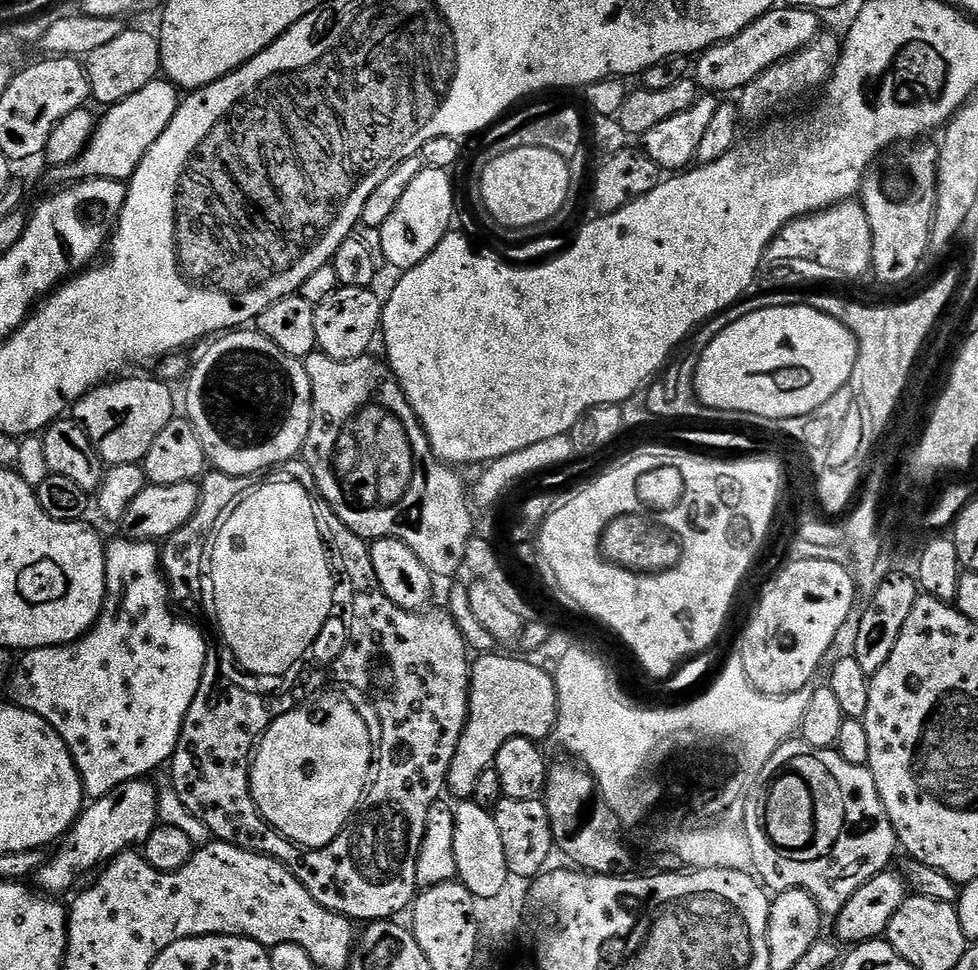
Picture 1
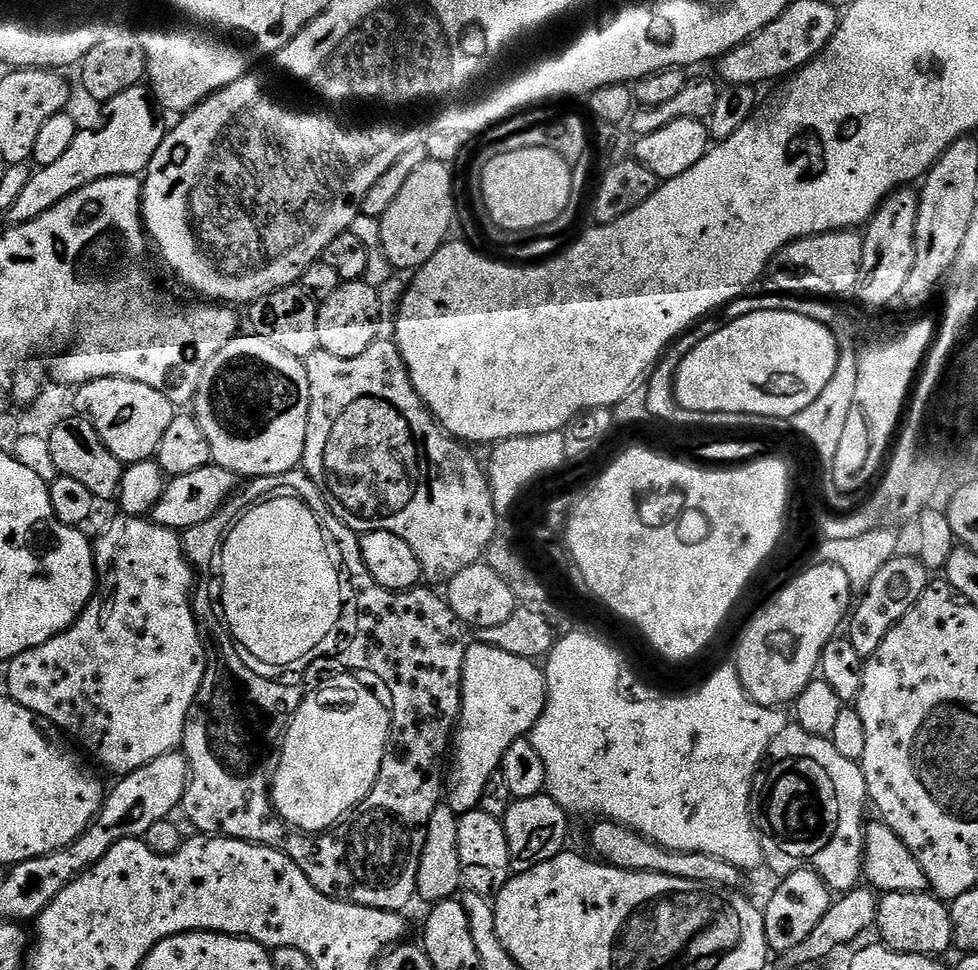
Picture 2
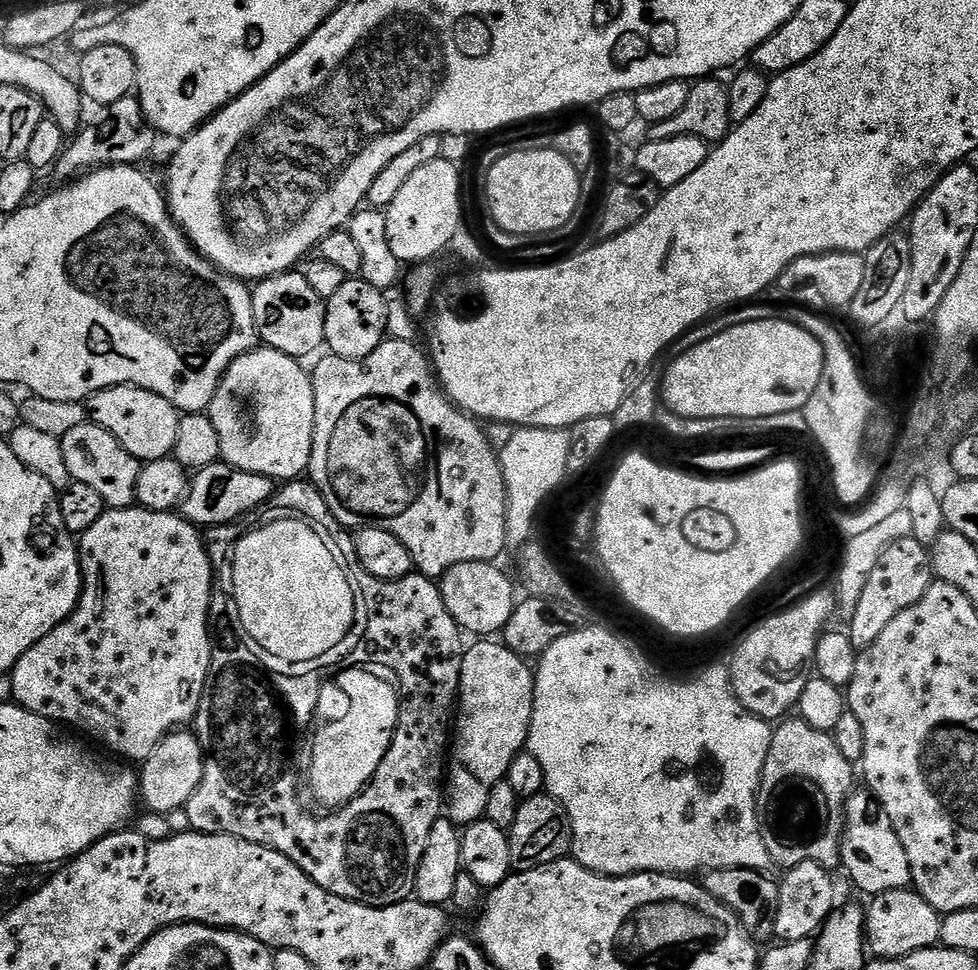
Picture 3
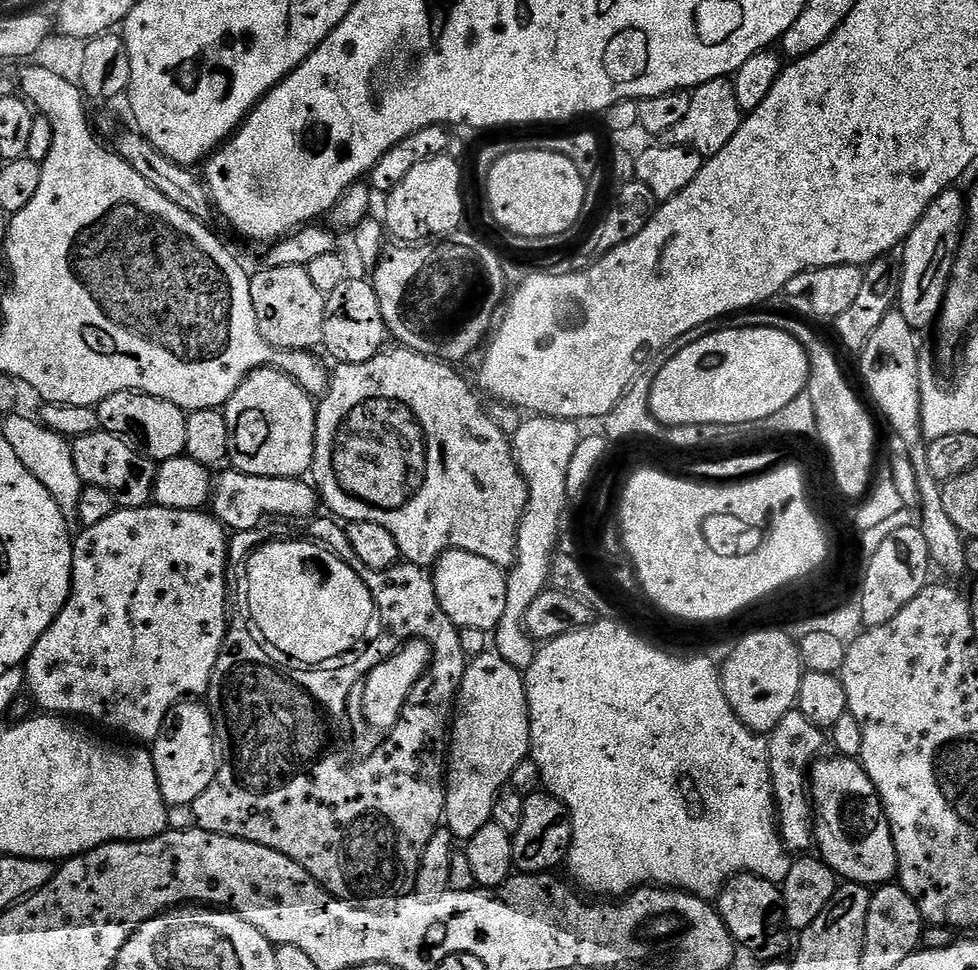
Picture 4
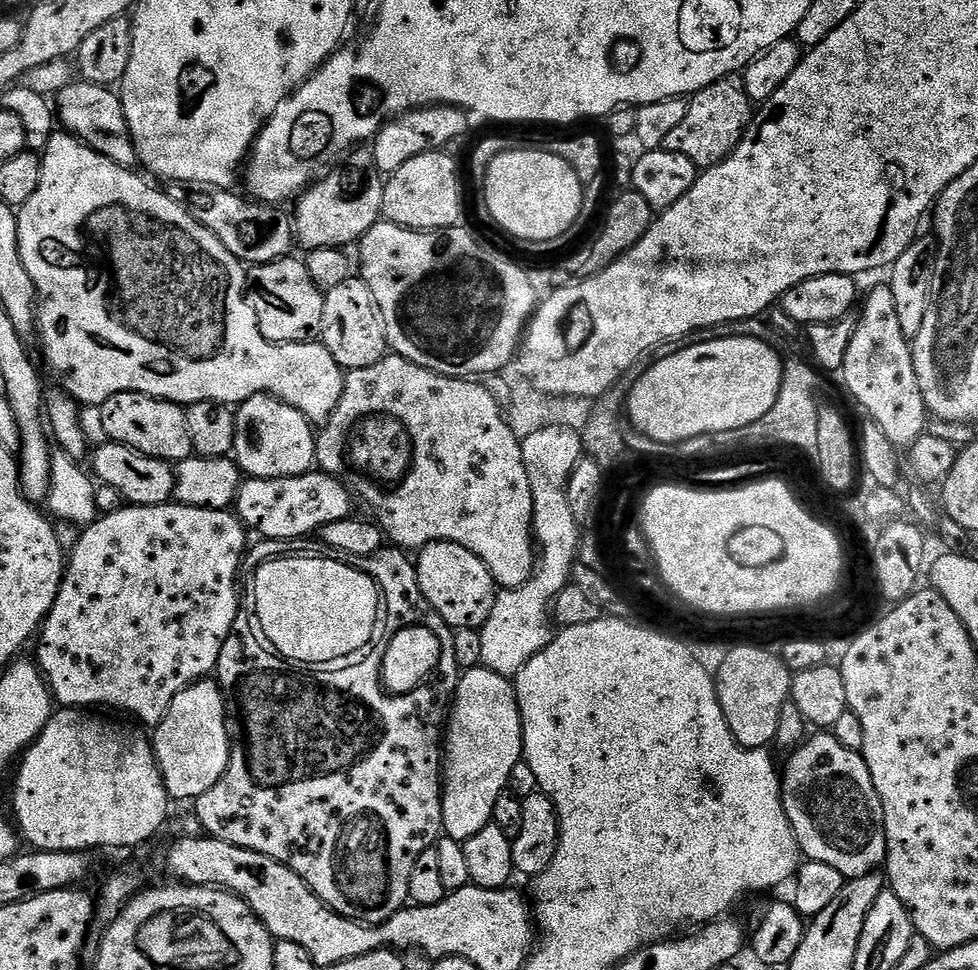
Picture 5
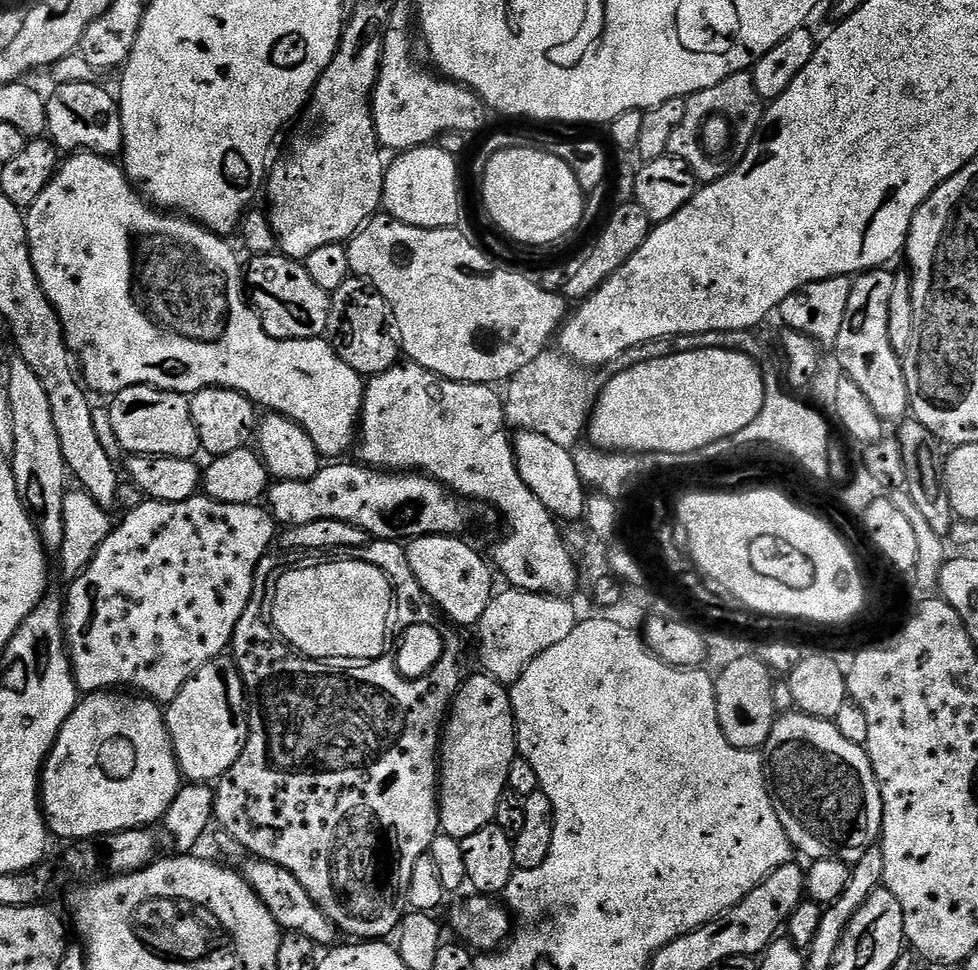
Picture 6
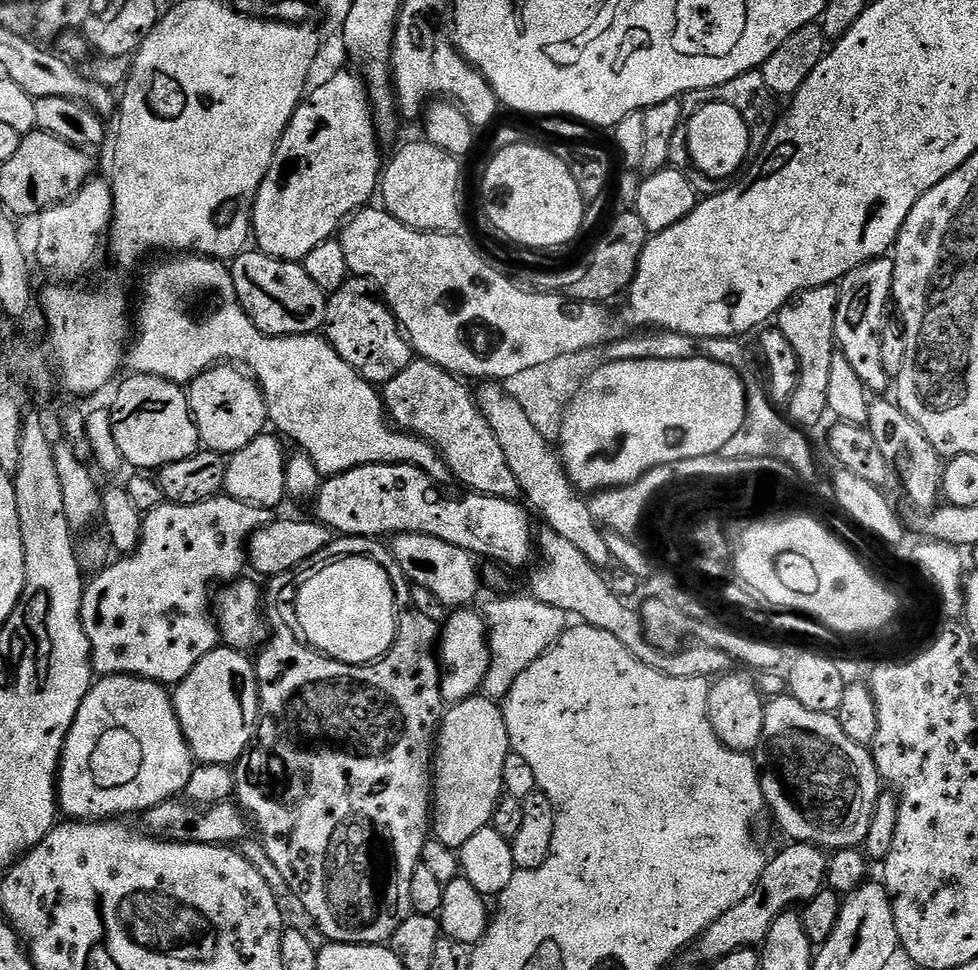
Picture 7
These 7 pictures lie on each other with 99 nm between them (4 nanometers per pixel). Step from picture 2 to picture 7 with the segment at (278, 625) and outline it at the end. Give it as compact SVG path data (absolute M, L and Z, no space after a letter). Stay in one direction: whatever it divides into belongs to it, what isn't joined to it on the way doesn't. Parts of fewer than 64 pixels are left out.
M345 556L325 563L299 585L299 590L294 611L306 622L306 626L314 630L322 652L331 660L354 665L360 660L365 660L366 663L374 664L392 649L396 631L392 628L391 617L398 610L398 605L392 589L392 578L382 566L378 566L378 562L361 556Z

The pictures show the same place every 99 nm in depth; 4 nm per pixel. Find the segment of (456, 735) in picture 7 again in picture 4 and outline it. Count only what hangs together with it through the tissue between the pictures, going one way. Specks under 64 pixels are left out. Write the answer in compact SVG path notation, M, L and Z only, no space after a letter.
M494 650L471 657L454 705L446 757L443 823L457 841L466 842L492 823L498 794L509 787L514 766L529 759L531 746L525 673Z

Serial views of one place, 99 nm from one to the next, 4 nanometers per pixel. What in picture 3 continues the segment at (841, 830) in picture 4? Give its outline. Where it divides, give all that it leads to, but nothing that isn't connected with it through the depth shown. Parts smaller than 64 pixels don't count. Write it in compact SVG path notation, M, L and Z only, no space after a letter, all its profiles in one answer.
M854 790L848 795L848 801L844 803L844 836L840 839L840 864L848 871L848 876L861 888L868 892L869 897L877 896L890 890L907 888L912 883L912 871L910 870L910 858L906 858L906 850L890 822L890 818L883 814L876 816L874 797L867 790Z

